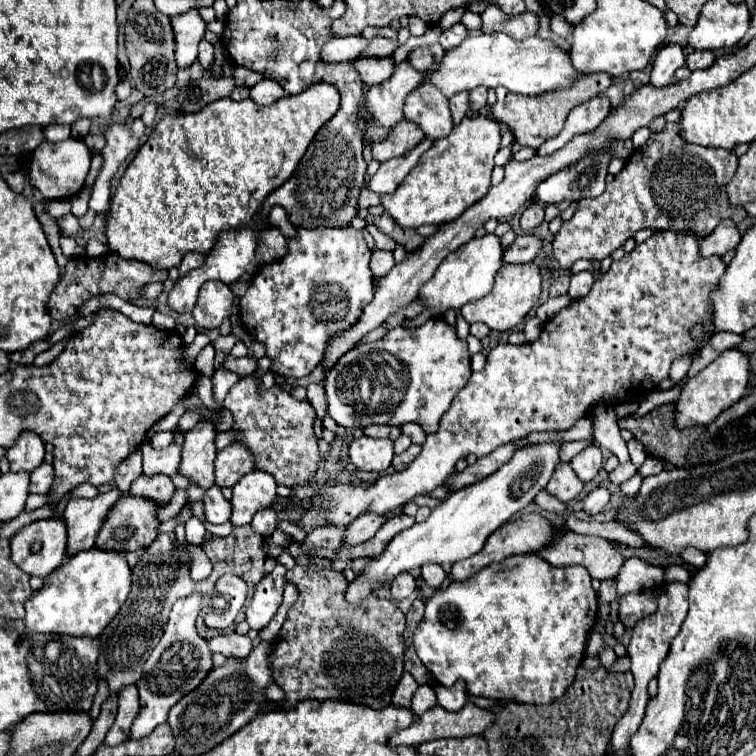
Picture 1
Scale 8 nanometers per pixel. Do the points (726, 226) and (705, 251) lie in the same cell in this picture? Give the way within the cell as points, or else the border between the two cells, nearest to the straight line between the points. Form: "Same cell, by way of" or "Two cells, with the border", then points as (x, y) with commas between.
Same cell, by way of (715, 237)

